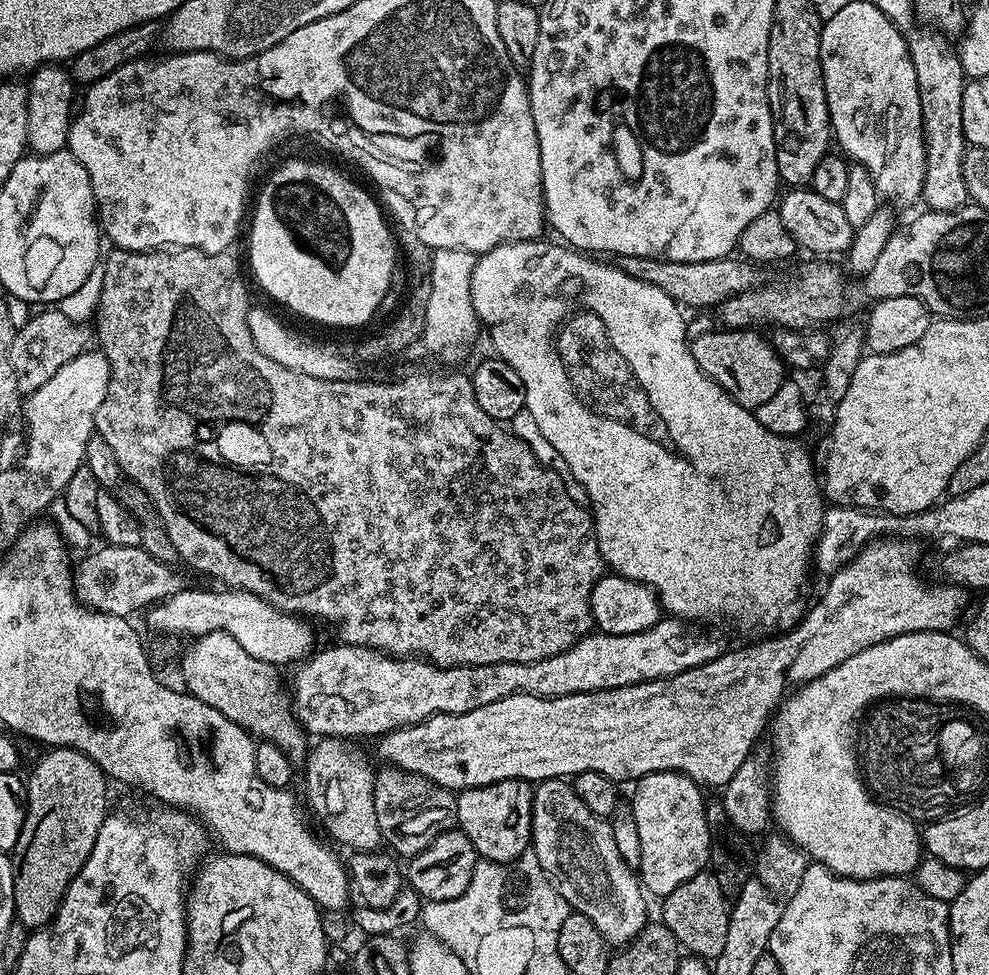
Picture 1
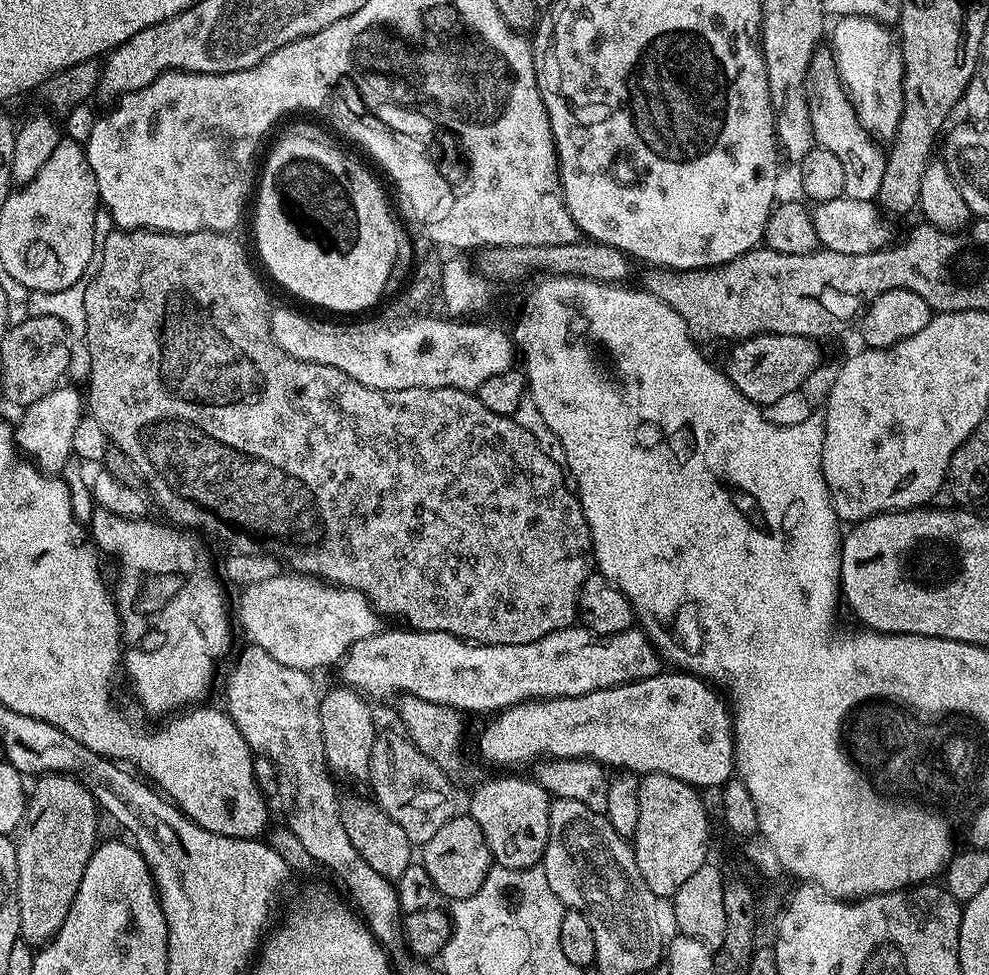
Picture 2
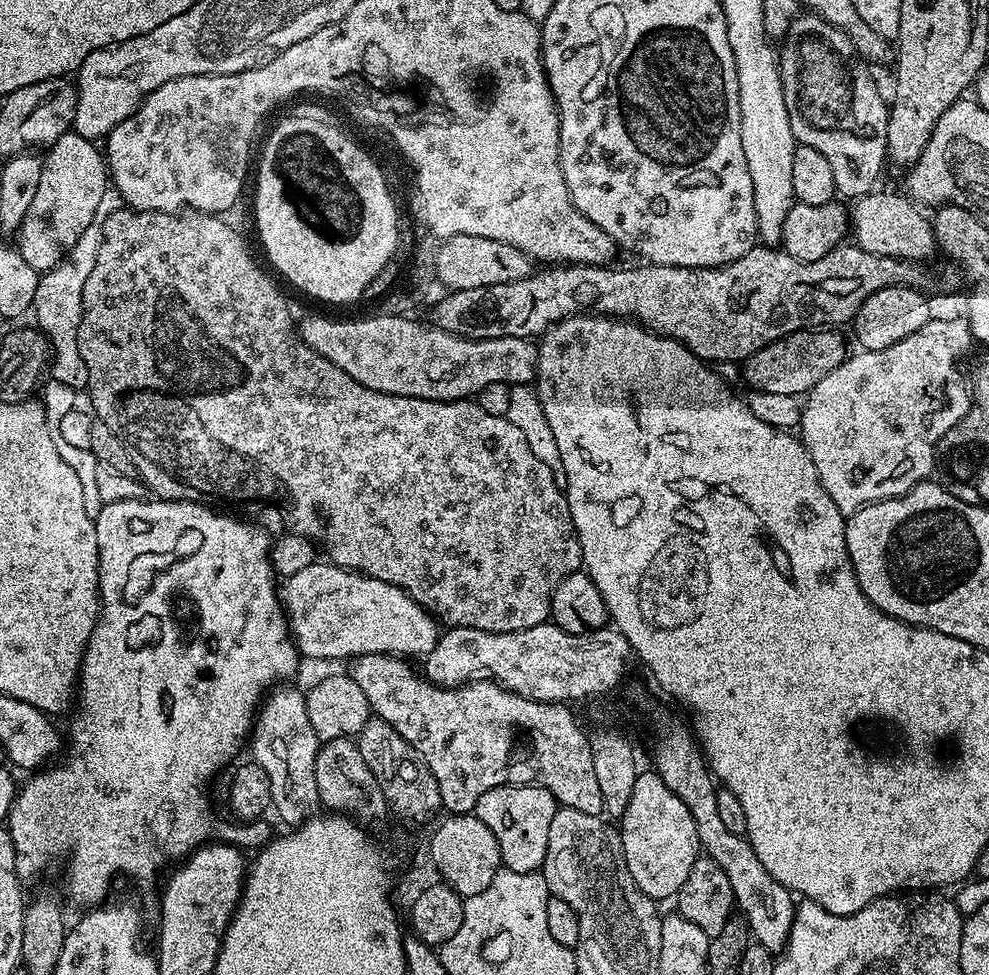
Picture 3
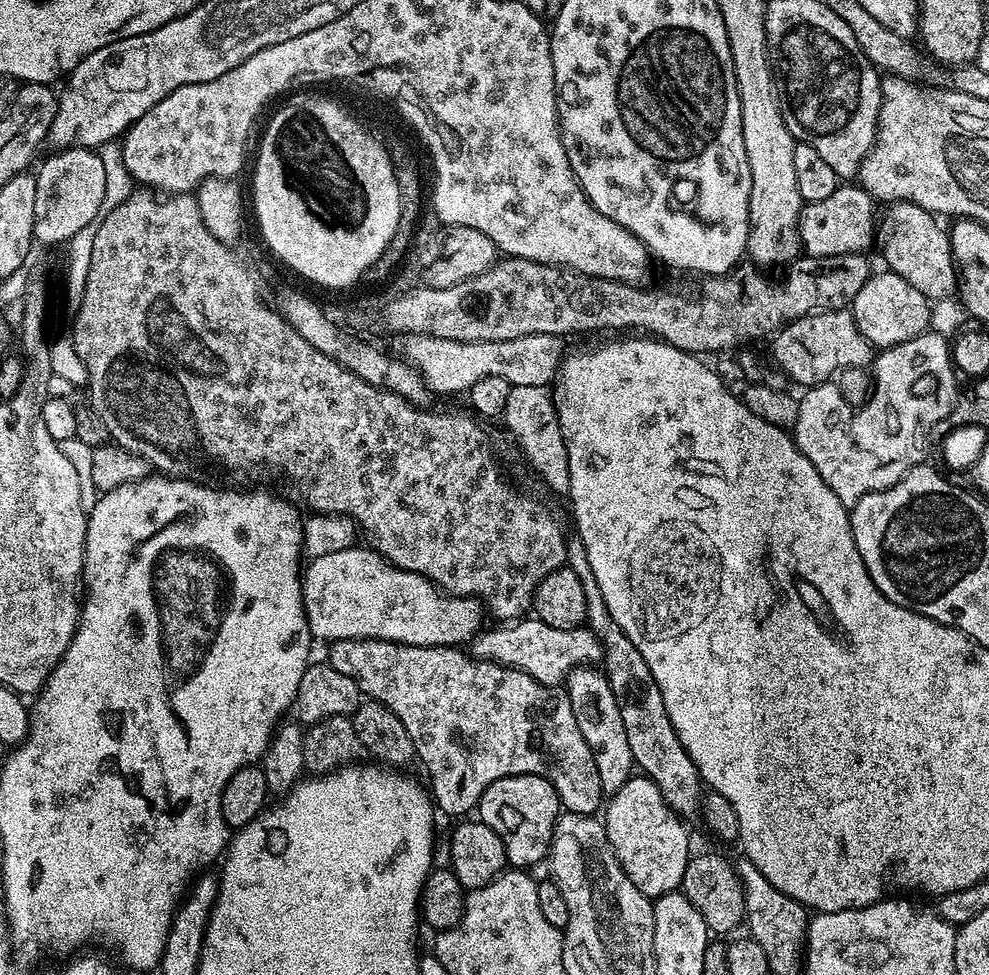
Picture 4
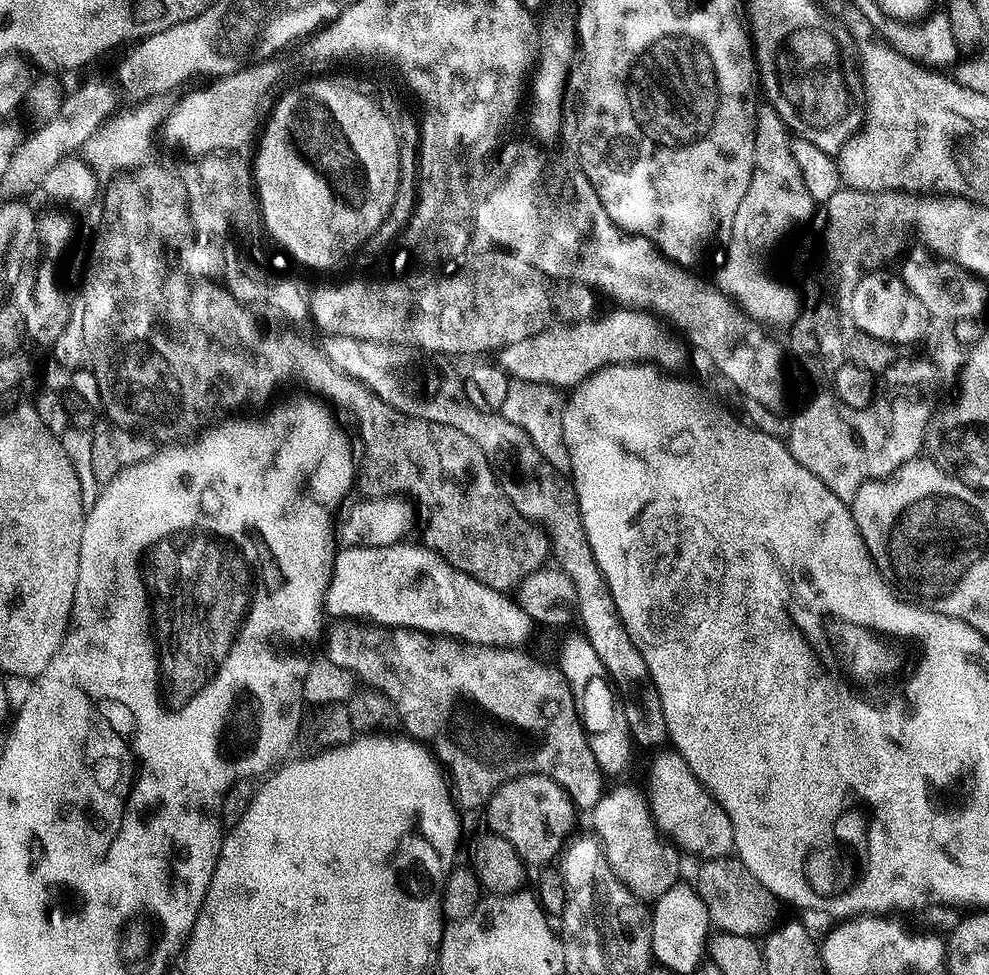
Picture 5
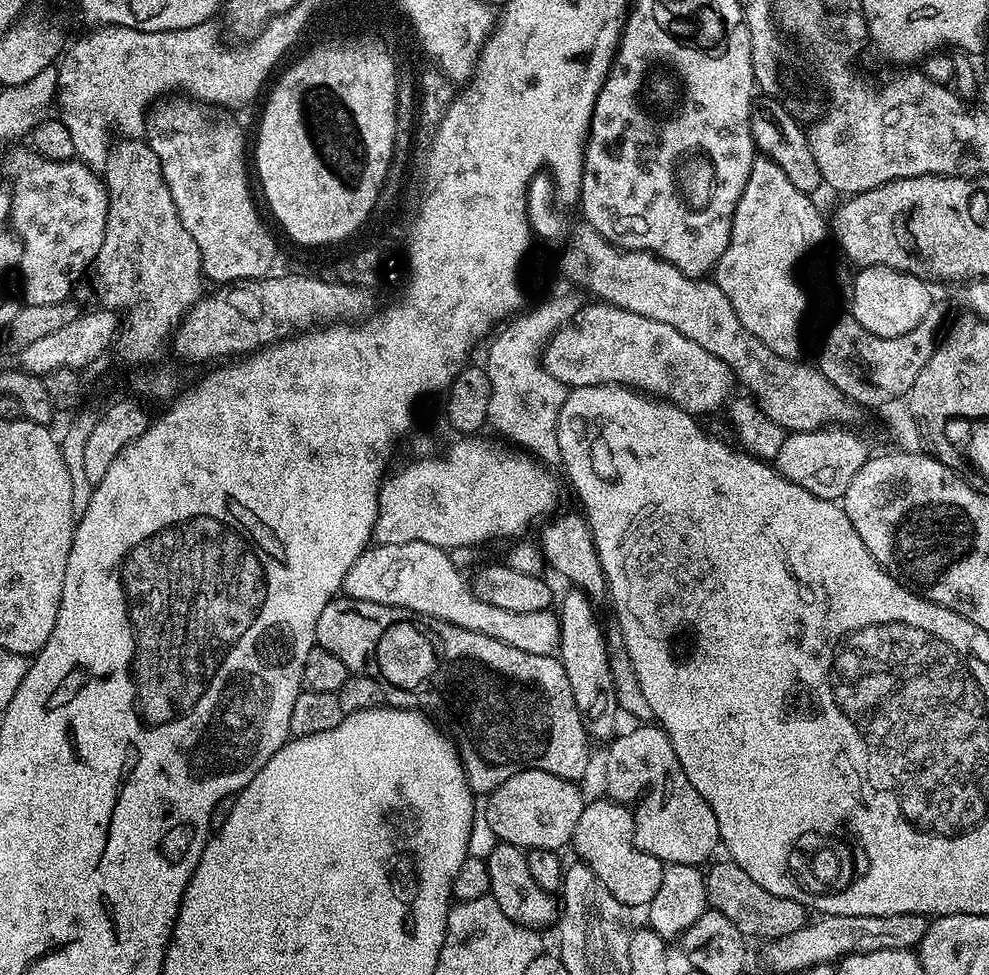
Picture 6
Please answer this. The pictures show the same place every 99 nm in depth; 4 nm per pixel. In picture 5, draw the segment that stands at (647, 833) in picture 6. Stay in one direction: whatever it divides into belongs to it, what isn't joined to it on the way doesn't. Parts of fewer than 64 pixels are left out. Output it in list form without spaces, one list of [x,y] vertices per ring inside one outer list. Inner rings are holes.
[[[675,750],[660,752],[648,764],[646,799],[656,831],[681,853],[700,856],[701,861],[727,856],[734,848],[734,826],[722,806],[698,782],[688,763]]]

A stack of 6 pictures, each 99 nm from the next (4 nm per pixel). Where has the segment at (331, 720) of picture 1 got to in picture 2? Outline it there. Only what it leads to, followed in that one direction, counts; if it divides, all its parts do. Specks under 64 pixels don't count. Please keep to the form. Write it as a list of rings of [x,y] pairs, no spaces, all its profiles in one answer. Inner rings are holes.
[[[396,626],[393,632],[377,630],[374,635],[362,638],[362,642],[354,642],[338,665],[340,676],[344,679],[341,681],[365,698],[376,701],[383,696],[395,697],[397,694],[416,696],[426,702],[454,708],[461,714],[495,714],[529,700],[557,700],[590,694],[594,690],[645,680],[655,676],[661,668],[660,654],[643,631],[629,630],[613,636],[597,636],[583,626],[563,628],[554,634],[546,634],[546,638],[525,644],[474,644],[471,640],[459,640],[454,634],[418,632]]]

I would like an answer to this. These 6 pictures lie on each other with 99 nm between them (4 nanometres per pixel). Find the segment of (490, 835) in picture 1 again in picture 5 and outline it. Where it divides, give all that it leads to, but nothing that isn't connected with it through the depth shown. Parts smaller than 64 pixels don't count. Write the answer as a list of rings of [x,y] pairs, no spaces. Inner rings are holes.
[[[519,776],[507,780],[486,805],[486,824],[488,820],[492,827],[489,829],[495,835],[506,838],[528,866],[548,866],[561,855],[566,841],[573,835],[572,823],[576,815],[576,805],[551,776]]]

